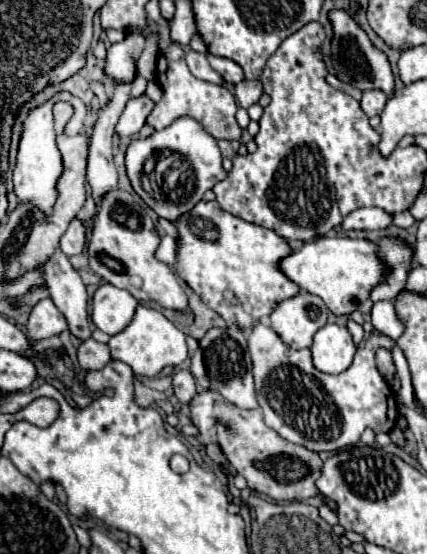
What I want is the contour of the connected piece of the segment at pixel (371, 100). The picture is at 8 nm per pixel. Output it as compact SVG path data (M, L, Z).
M364 91L362 99L360 99L360 107L368 117L374 117L374 115L382 113L386 101L388 101L388 97L382 91Z

